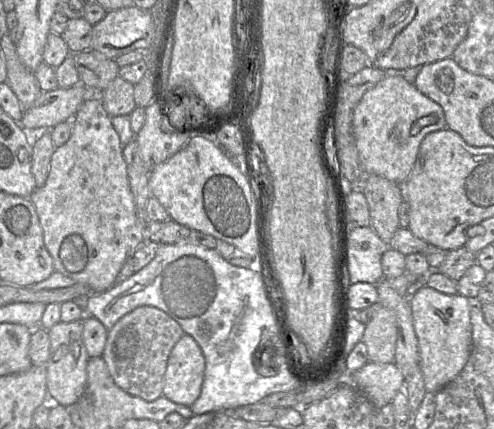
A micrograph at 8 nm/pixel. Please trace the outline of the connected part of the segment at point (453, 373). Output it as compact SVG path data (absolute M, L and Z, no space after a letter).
M425 285L409 298L409 303L425 389L426 392L436 393L459 374L469 359L472 346L470 310L473 301L460 294L447 295Z

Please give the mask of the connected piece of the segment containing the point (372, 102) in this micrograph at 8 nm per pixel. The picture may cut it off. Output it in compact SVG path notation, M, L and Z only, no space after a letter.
M387 73L383 80L366 91L352 112L352 134L365 175L379 175L396 184L404 184L409 177L424 137L445 128L447 127L442 107L419 92L414 84L408 83L395 73Z

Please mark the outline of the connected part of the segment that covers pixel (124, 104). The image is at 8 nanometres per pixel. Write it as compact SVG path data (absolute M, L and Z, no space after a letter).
M117 76L105 90L97 93L106 113L114 116L130 115L136 108L134 85Z

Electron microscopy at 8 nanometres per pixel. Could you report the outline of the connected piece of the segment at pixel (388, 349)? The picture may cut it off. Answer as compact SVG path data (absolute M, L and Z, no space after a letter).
M385 307L380 309L366 325L362 341L367 347L370 362L394 363L397 340L395 314Z

